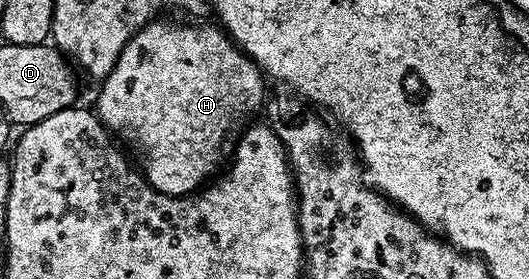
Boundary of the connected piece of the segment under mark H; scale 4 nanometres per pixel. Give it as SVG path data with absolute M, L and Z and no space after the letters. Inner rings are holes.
M155 19L151 21L150 24L143 27L140 32L135 33L133 39L126 44L124 51L120 55L120 59L116 61L116 67L114 67L109 76L101 82L102 90L98 93L96 112L98 114L98 120L110 130L115 138L121 139L121 137L123 137L123 139L138 152L138 157L142 160L142 165L140 164L141 172L151 187L159 189L164 195L185 197L193 194L195 191L201 190L203 186L231 160L240 134L251 124L252 118L250 118L250 116L262 105L262 96L266 93L267 82L264 80L264 74L262 70L259 69L258 64L254 62L248 54L242 52L242 50L235 45L234 40L230 38L230 34L217 24L214 24L215 26L206 25L210 23L177 25L174 21L162 20L163 19Z

